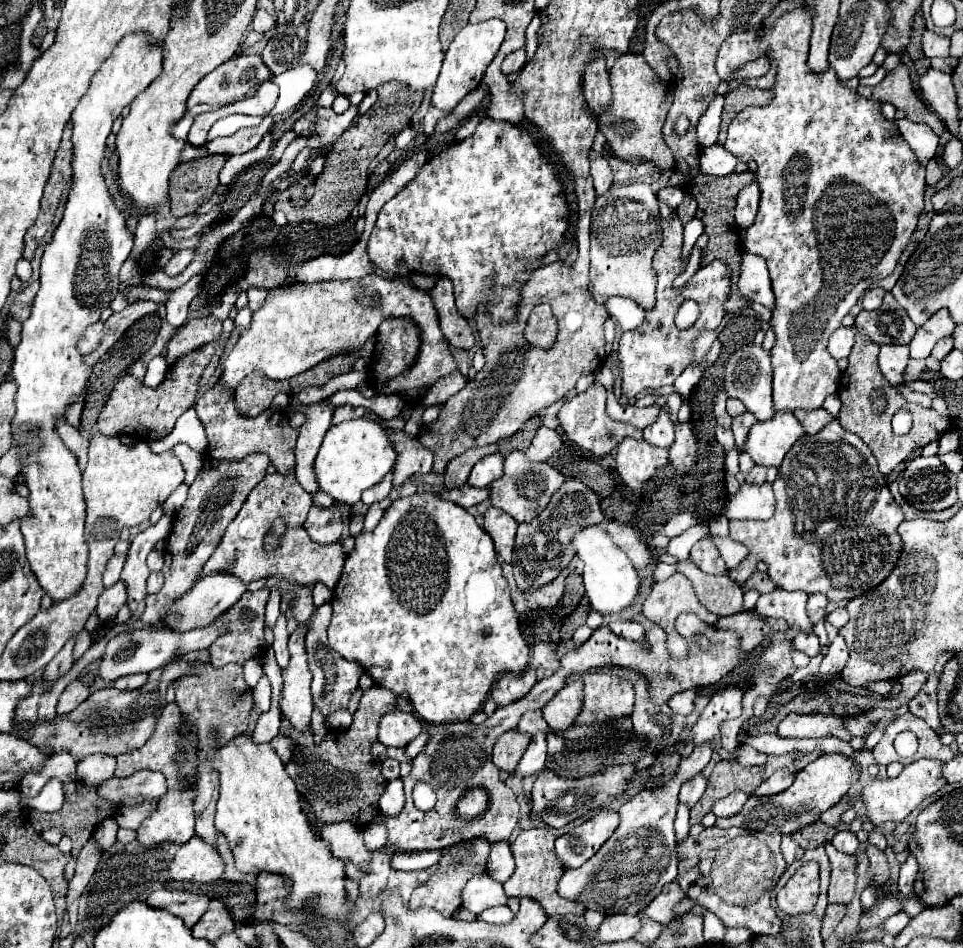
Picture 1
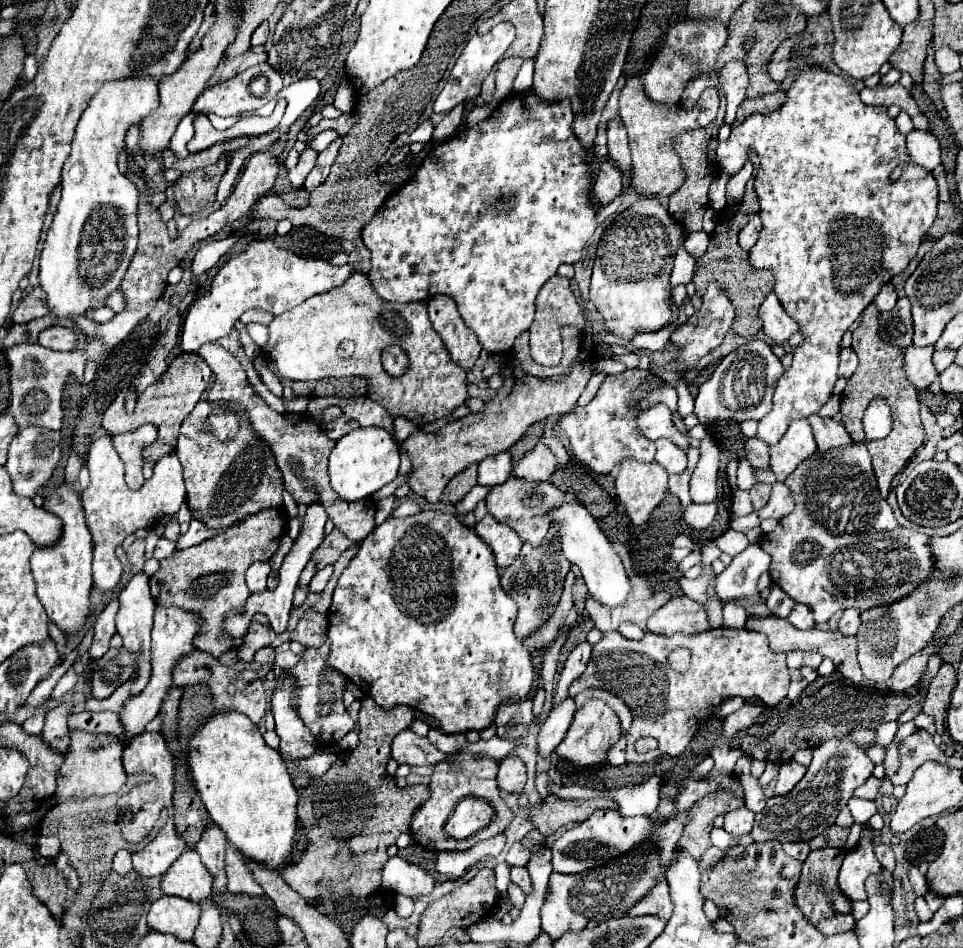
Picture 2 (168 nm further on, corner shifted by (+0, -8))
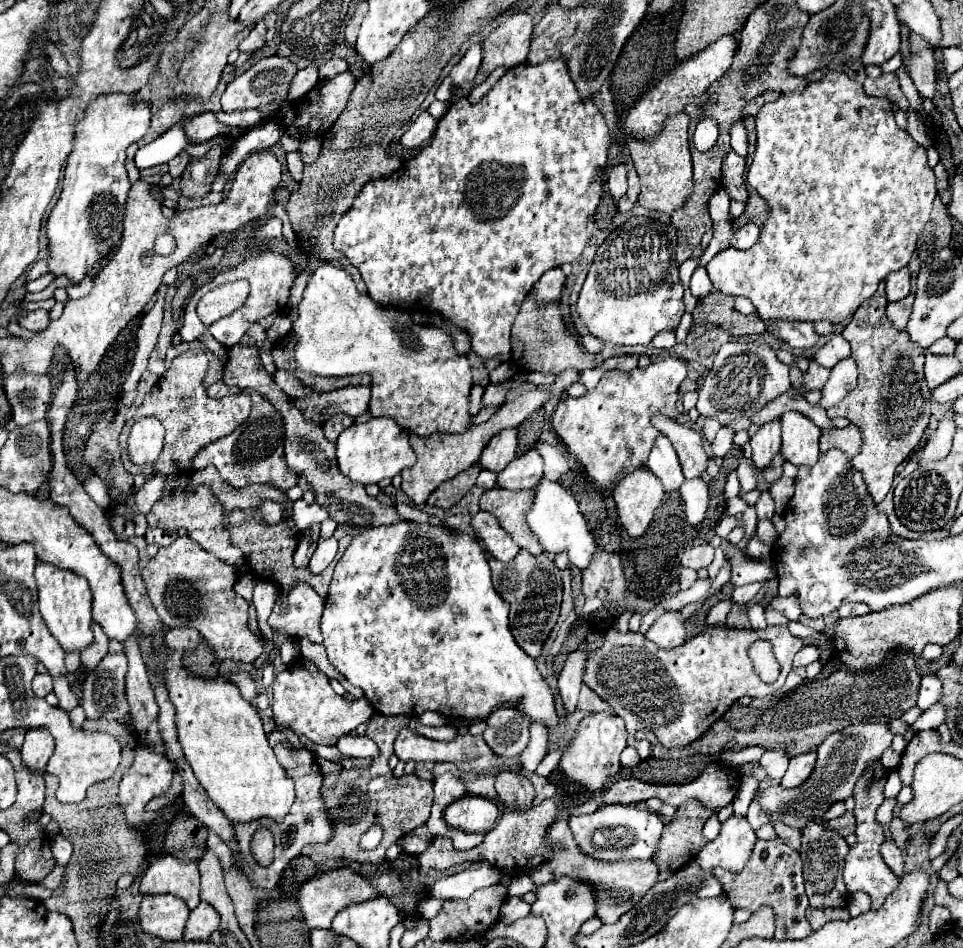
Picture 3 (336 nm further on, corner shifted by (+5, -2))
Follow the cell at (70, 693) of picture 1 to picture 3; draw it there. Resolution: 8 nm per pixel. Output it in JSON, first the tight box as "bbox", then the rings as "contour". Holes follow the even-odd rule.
{"bbox":[20,731,52,773],"contour":[[[28,731],[20,755],[28,771],[42,773],[52,755],[52,735],[48,731]]]}

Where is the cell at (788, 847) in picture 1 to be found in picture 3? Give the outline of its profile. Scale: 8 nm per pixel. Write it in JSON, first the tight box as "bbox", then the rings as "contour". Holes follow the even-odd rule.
{"bbox":[774,821,800,849],"contour":[[[776,821],[776,823],[774,823],[774,829],[776,829],[778,837],[780,837],[788,847],[792,847],[792,849],[798,849],[798,847],[800,847],[800,831],[798,831],[798,829],[792,829],[792,827],[788,827],[788,825],[782,823],[782,821]]]}

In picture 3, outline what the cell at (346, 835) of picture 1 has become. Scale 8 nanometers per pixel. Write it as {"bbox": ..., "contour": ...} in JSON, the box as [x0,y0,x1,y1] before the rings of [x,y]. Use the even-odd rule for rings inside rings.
{"bbox":[430,863,500,899],"contour":[[[472,863],[458,875],[436,881],[430,887],[430,897],[438,899],[468,899],[474,891],[500,883],[498,869],[490,863]]]}

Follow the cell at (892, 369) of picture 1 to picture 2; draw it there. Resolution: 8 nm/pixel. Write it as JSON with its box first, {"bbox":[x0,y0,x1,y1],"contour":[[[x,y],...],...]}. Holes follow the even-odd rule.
{"bbox":[903,345,937,389],"contour":[[[909,345],[903,351],[905,377],[917,389],[929,387],[931,381],[937,377],[937,371],[933,369],[933,363],[931,363],[931,355],[933,355],[933,347]]]}

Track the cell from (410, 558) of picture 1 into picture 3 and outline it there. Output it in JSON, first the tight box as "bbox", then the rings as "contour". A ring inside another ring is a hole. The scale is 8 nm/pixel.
{"bbox":[322,521,560,729],"contour":[[[404,521],[392,527],[370,527],[360,531],[340,561],[336,563],[334,577],[330,583],[330,593],[326,597],[326,609],[322,615],[322,635],[324,635],[324,647],[328,651],[330,663],[356,687],[360,687],[370,701],[370,705],[382,713],[382,715],[416,715],[420,717],[426,711],[436,711],[440,715],[452,717],[452,719],[486,719],[498,705],[514,705],[518,711],[522,711],[530,723],[542,723],[546,729],[556,729],[560,725],[560,717],[554,707],[554,695],[550,685],[542,679],[536,663],[532,657],[528,657],[512,639],[510,627],[508,627],[508,603],[496,595],[492,581],[490,581],[490,567],[484,549],[468,535],[456,533],[446,527],[430,527],[430,525],[418,525],[412,521]]]}

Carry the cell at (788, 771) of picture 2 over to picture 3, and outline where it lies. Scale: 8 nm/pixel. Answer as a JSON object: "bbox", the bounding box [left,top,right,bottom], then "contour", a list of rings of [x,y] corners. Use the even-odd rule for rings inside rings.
{"bbox":[782,751,816,789],"contour":[[[816,751],[792,757],[790,767],[788,767],[786,775],[782,777],[782,787],[786,787],[786,789],[800,787],[812,775],[814,765],[816,765]]]}

